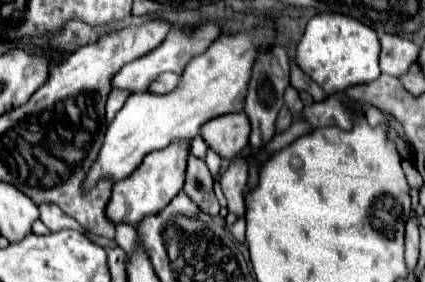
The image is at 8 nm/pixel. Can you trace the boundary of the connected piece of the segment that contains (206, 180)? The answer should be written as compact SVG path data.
M188 156L188 170L186 170L186 184L184 192L210 216L216 216L220 212L220 204L212 192L212 176L206 168L204 160Z

